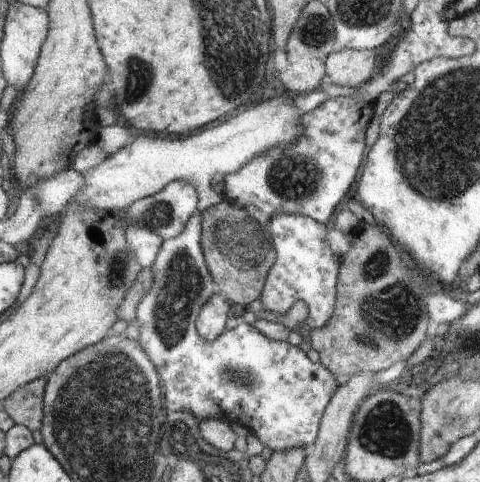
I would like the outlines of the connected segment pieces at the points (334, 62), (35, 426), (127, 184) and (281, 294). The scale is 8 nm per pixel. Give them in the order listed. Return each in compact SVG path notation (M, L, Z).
M338 50L325 60L325 74L332 84L357 88L373 76L375 53L371 50Z
M45 377L33 380L3 400L4 411L13 418L16 425L26 426L31 431L41 429L46 383Z
M274 97L256 104L252 110L227 120L220 126L208 128L188 138L166 138L138 135L122 150L108 157L98 166L83 172L85 186L73 198L81 207L112 212L125 210L138 199L160 192L169 182L191 182L198 191L198 212L217 205L224 199L213 189L211 179L215 174L235 173L257 154L275 146L287 145L301 133L299 118L292 98Z
M279 213L266 232L275 250L275 260L259 298L263 308L285 315L296 301L302 301L309 308L308 318L301 322L302 328L310 332L326 326L335 309L335 286L341 265L341 255L334 254L328 244L326 226L310 217Z

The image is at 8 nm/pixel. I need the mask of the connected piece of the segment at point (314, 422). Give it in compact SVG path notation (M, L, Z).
M196 212L192 215L184 230L176 237L166 239L158 251L156 260L153 262L153 283L150 290L145 293L143 299L139 302L138 308L135 312L135 322L140 327L139 341L144 347L145 353L151 358L151 361L156 367L158 373L161 388L164 390L164 408L168 411L182 411L184 413L190 413L194 415L198 420L208 419L220 419L227 420L228 422L239 421L248 428L258 440L263 444L264 447L270 448L275 453L276 451L285 451L290 449L298 449L301 447L306 450L307 454L310 454L311 448L316 440L319 424L324 414L325 408L334 396L334 393L339 387L339 382L334 378L334 375L320 362L315 363L303 352L300 347L291 345L288 342L273 341L266 338L259 330L256 330L252 325L247 324L243 321L238 322L239 324L233 330L224 330L217 339L212 342L205 341L197 331L195 327L199 310L202 305L212 296L214 293L220 293L218 285L214 282L211 277L209 270L207 269L205 258L201 247L201 216L200 213Z

